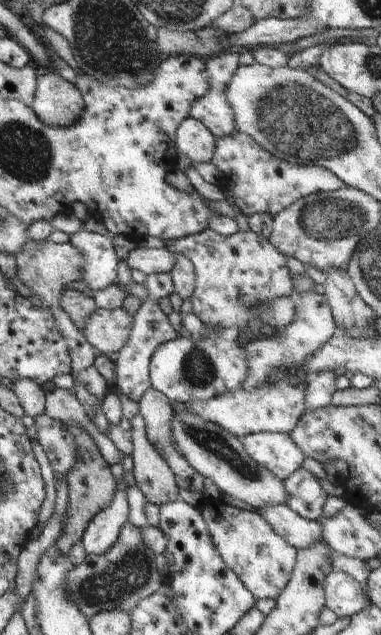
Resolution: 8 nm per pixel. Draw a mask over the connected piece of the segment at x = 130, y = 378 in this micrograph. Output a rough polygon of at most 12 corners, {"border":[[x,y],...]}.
{"border":[[170,273],[148,275],[149,296],[113,357],[113,386],[139,402],[151,387],[154,351],[175,339],[162,298]]}

